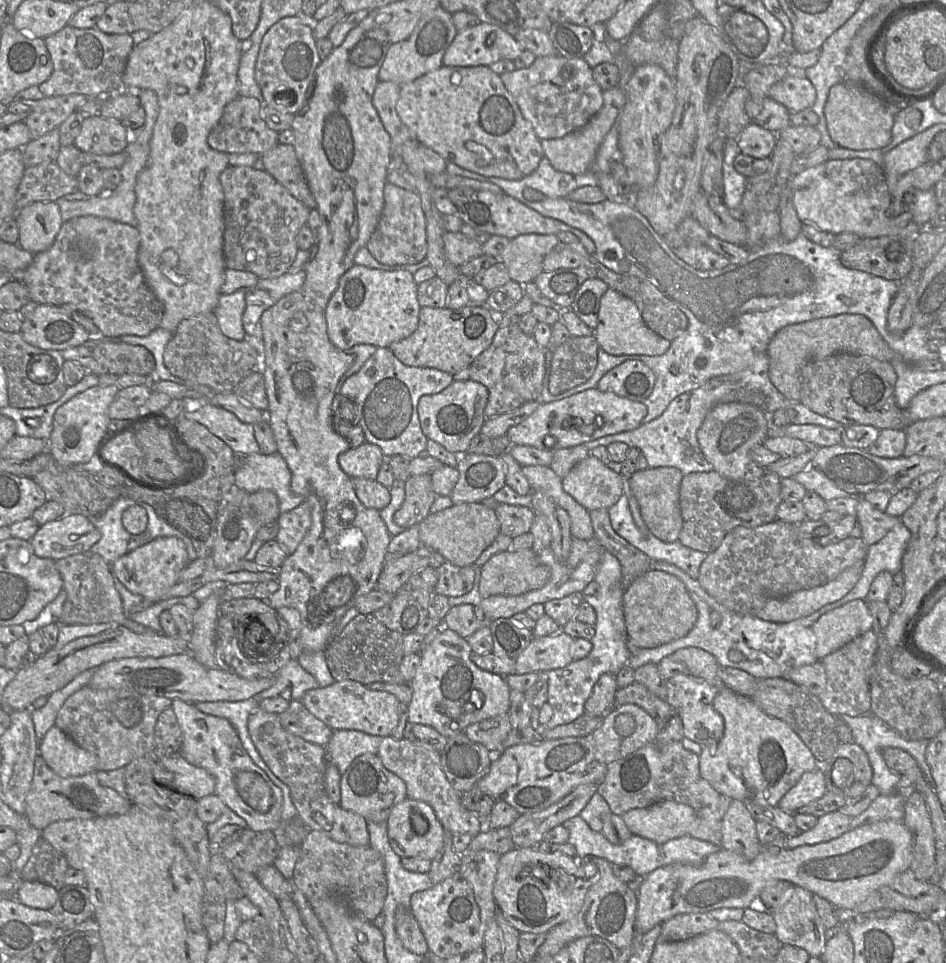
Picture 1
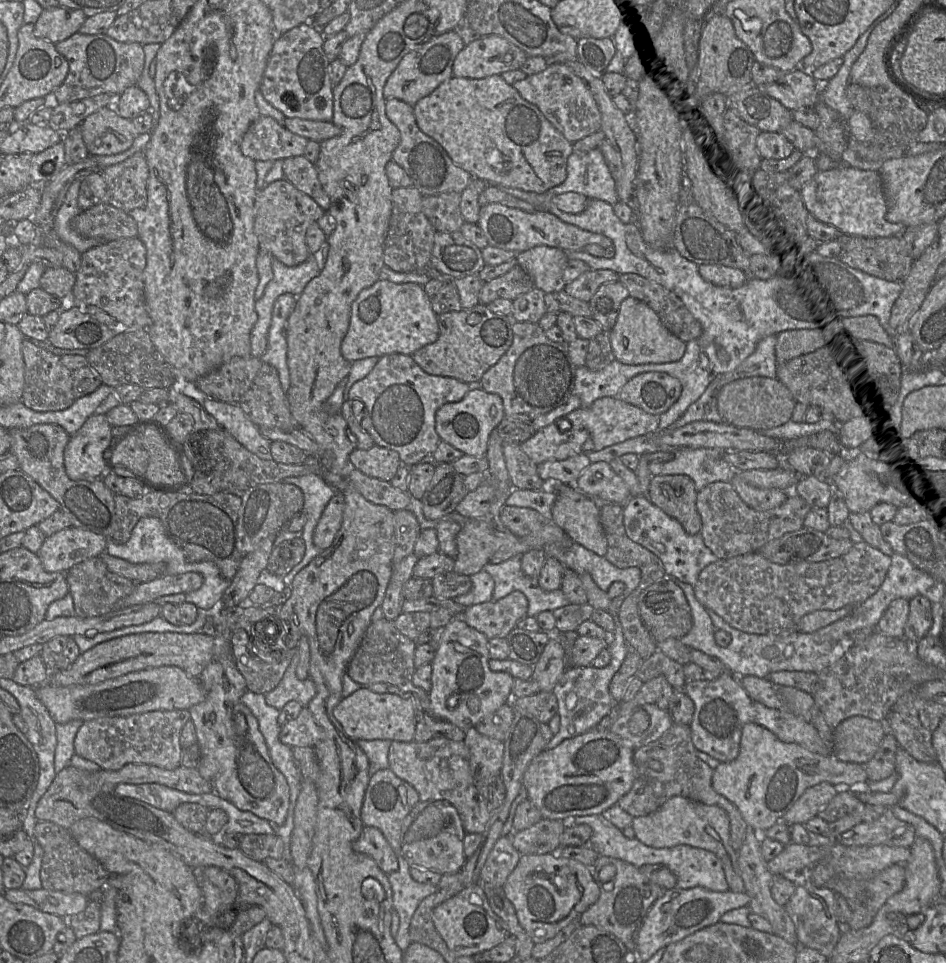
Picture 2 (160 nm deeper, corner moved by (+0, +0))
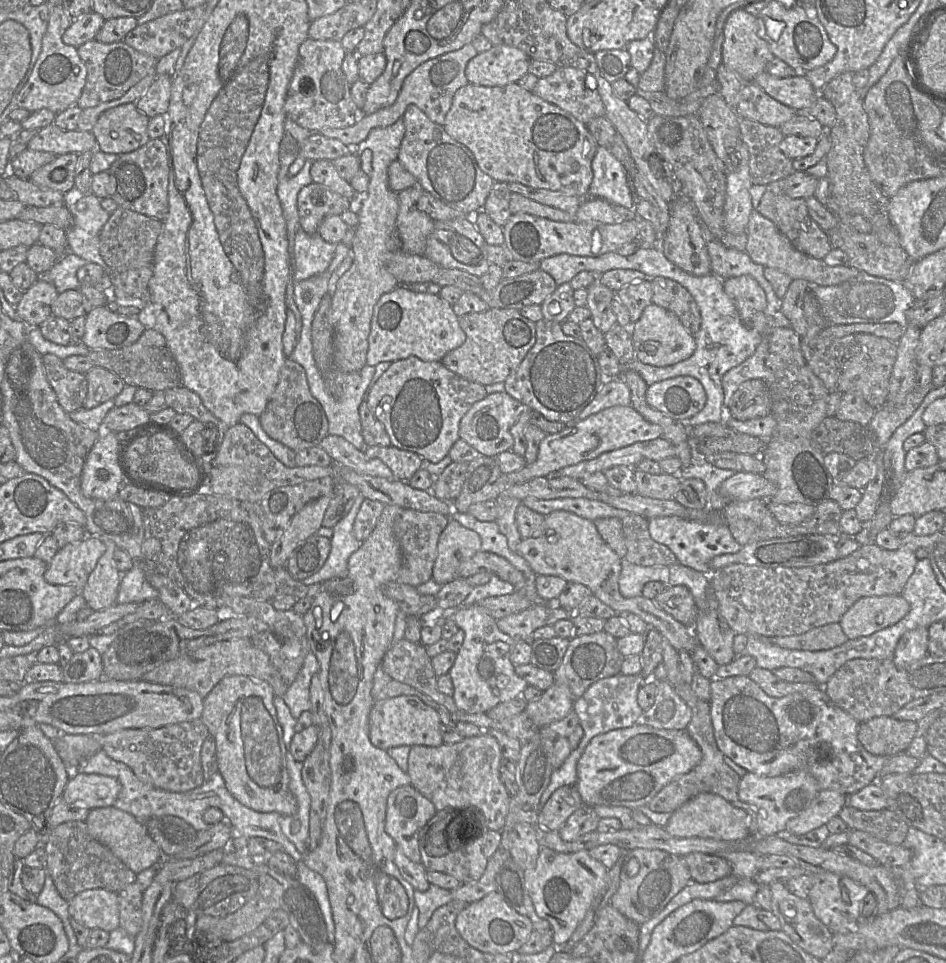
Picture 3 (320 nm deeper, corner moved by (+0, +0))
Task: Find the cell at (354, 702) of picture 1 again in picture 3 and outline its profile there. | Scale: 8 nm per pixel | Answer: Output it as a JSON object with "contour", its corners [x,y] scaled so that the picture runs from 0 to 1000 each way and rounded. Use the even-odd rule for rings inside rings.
{"contour":[[[437,722],[397,726],[390,742],[391,769],[405,779],[438,774],[462,776],[469,773],[469,759],[464,741]]]}

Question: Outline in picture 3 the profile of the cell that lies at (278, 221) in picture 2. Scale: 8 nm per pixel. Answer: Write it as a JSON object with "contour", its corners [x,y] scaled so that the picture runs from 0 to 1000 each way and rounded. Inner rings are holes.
{"contour":[[[330,190],[317,197],[314,215],[318,237],[333,243],[342,226],[370,218],[371,209],[339,191]]]}

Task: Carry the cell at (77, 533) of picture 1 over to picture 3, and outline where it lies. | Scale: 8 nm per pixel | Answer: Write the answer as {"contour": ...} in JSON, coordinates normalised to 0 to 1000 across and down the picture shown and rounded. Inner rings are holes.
{"contour":[[[99,556],[73,564],[50,586],[47,600],[56,607],[77,607],[84,616],[112,570],[113,562]]]}

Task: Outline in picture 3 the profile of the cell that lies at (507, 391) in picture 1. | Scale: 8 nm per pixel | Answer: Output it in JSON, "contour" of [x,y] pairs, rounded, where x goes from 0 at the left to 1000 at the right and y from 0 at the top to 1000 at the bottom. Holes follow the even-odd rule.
{"contour":[[[572,332],[566,335],[567,355],[547,383],[532,397],[534,408],[560,424],[577,436],[606,440],[618,423],[631,411],[642,393],[636,387],[632,371],[613,350],[595,346],[594,335]]]}

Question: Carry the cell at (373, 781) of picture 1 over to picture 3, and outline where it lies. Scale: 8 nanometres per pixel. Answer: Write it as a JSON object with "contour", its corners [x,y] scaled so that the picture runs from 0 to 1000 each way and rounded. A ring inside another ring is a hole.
{"contour":[[[434,815],[423,816],[410,827],[407,863],[416,871],[420,881],[439,896],[445,896],[445,876],[453,860],[451,856],[462,843],[460,836]]]}

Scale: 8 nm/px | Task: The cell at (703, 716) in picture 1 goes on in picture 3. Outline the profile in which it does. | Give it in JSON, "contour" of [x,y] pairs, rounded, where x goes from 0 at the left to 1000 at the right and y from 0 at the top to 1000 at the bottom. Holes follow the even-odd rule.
{"contour":[[[792,702],[768,703],[766,705],[754,704],[752,707],[749,730],[758,776],[770,788],[795,804],[803,806],[823,806],[833,802],[849,800],[860,807],[868,820],[882,820],[896,827],[919,814],[928,813],[929,803],[941,787],[940,785],[921,783],[911,775],[906,765],[909,750],[893,737],[883,732],[877,727],[870,713],[863,713],[851,719],[836,721],[827,725],[818,725],[812,723],[800,709],[792,704]]]}

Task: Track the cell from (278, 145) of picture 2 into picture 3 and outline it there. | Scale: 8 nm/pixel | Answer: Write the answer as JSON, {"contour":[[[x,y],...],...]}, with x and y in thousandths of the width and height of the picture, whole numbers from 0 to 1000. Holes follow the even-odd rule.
{"contour":[[[301,138],[297,147],[297,156],[314,159],[317,163],[328,167],[352,167],[362,162],[374,160],[372,153],[356,144],[346,143],[338,138],[330,138],[320,146],[315,146],[307,139]]]}

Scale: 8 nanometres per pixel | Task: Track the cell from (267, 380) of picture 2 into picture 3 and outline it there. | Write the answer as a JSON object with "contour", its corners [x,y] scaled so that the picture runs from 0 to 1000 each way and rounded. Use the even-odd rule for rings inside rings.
{"contour":[[[307,373],[298,380],[292,403],[273,434],[277,444],[288,456],[311,469],[337,464],[338,459],[348,452],[346,432],[340,421],[328,407],[321,382]]]}

